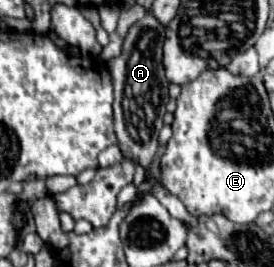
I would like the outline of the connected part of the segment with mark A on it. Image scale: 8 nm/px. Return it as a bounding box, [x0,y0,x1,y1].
[107,17,169,173]

